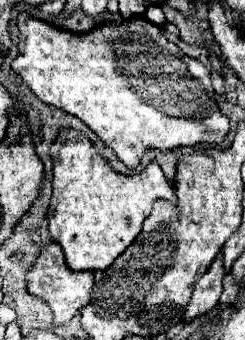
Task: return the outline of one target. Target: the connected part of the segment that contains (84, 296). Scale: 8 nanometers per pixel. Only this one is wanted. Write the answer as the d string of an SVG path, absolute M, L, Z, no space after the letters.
M48 244L44 252L36 258L36 264L26 272L26 288L32 296L44 300L52 314L54 314L54 324L66 324L82 306L90 304L90 294L92 294L92 284L94 276L92 272L74 272L68 268L62 248L58 244Z

